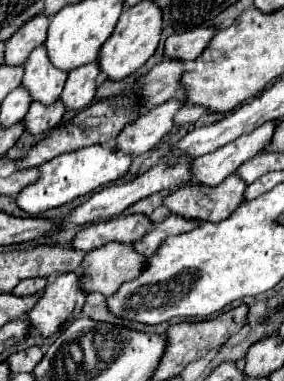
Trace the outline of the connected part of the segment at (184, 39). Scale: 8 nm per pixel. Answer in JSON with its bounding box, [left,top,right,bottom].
[165,26,219,60]

